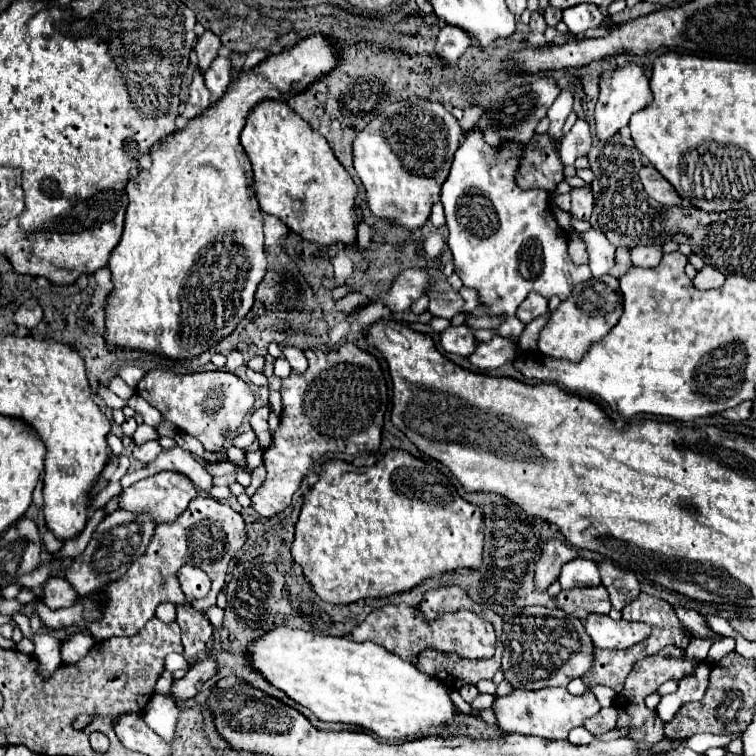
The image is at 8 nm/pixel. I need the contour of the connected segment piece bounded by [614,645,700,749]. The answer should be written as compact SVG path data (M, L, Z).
M672 645L662 649L660 653L652 655L652 657L644 657L642 661L638 661L634 665L634 669L628 673L626 683L622 693L616 699L616 711L618 711L618 723L616 729L628 729L626 737L634 737L634 741L638 741L638 745L646 745L646 749L650 749L650 745L658 743L664 737L664 723L658 723L658 717L654 715L654 711L646 709L644 705L644 697L650 695L652 691L656 691L664 681L668 679L676 679L680 681L682 677L688 677L690 673L694 673L694 667L698 665L698 659L690 659L684 649Z

